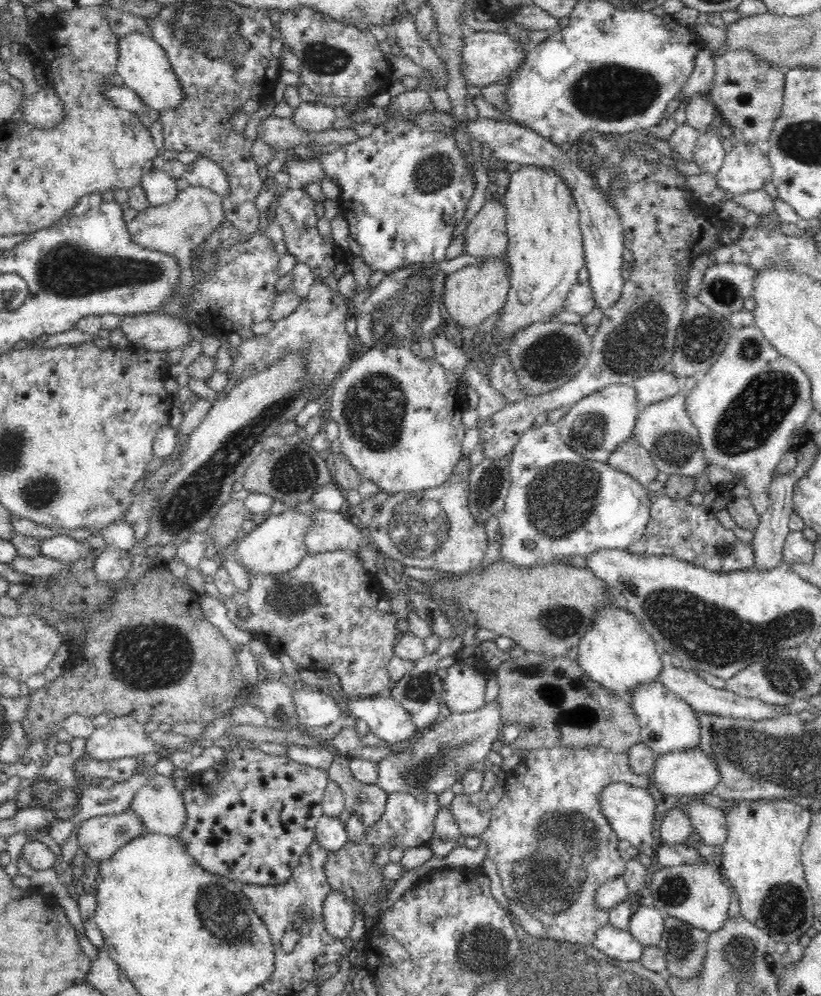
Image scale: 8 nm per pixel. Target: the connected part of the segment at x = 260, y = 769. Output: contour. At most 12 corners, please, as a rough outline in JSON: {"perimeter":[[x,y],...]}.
{"perimeter":[[236,747],[188,777],[194,860],[286,882],[326,770]]}

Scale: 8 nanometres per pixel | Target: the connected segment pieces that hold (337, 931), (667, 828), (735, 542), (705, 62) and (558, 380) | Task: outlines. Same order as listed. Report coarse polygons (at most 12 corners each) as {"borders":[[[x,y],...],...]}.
{"borders":[[[330,891],[322,920],[334,937],[348,938],[354,909],[338,891]],[[666,811],[662,842],[684,845],[698,833],[687,811]],[[660,495],[633,556],[709,572],[755,567],[753,544],[705,505]],[[704,47],[694,58],[682,92],[668,104],[663,119],[680,110],[686,98],[713,88],[713,52]],[[580,323],[517,332],[507,350],[520,384],[541,395],[592,356]]]}

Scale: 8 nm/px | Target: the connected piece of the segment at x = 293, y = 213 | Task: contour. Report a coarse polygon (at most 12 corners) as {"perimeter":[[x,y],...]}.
{"perimeter":[[304,190],[281,193],[276,219],[296,262],[316,279],[336,266]]}

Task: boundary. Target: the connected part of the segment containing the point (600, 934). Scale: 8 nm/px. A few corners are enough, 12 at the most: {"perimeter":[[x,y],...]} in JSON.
{"perimeter":[[610,923],[593,945],[612,958],[640,961],[645,947],[628,928]]}

